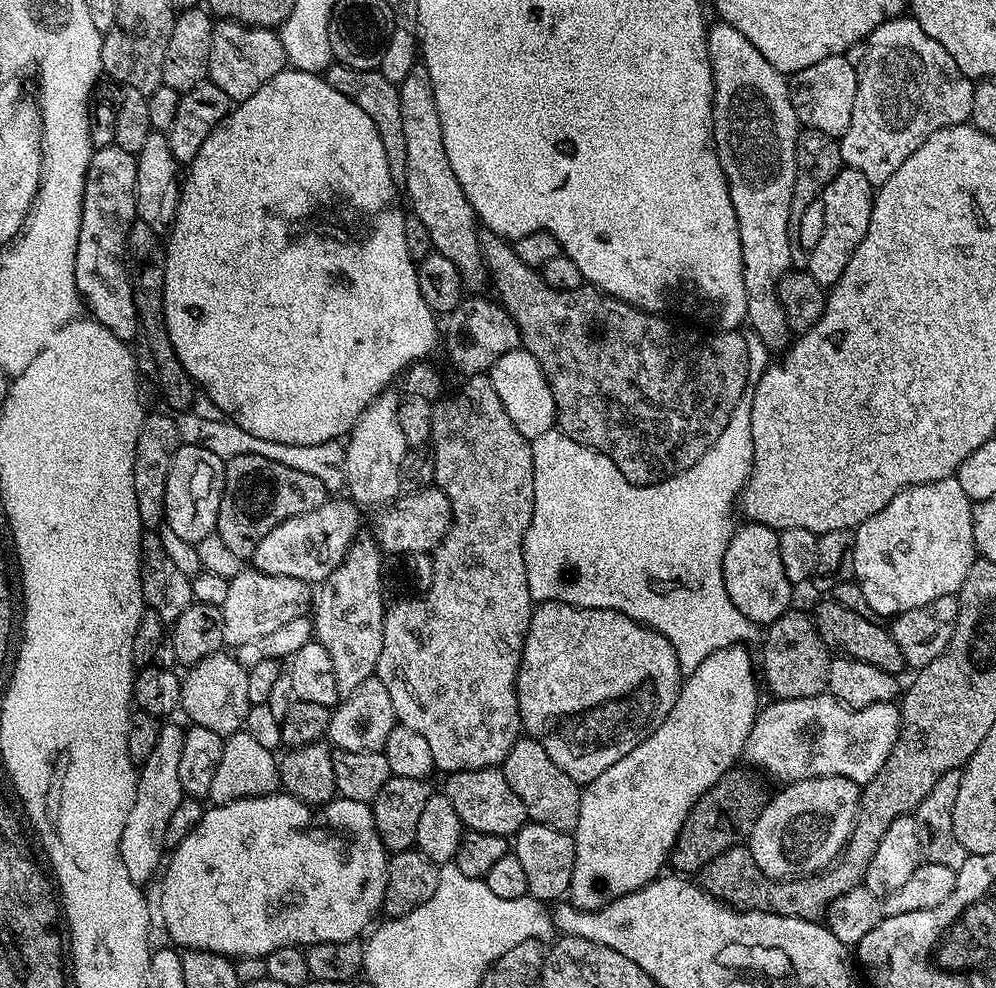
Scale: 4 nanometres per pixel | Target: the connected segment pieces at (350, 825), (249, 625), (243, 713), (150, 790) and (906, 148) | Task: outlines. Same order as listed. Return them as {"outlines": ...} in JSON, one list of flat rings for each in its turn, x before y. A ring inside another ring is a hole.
{"outlines":[[[287,794,248,796,245,800,232,800,229,804,209,807,205,811,204,817,198,822,198,826,194,826,194,830,190,830,190,834,186,834,186,838,182,838,179,846,171,849,166,860,166,867,163,869,163,872,165,871,164,881,160,884,160,916,164,919,164,928,168,931,169,938,174,943,181,944,181,949,194,952,213,952,229,958,265,957,274,950,282,950,282,946,298,948,322,942,355,940,361,935,359,932,364,927,367,929,377,919,377,917,375,918,376,912,378,916,384,907,389,855,388,849,385,848,382,838,374,826,374,814,371,807,362,802,333,798,326,804,313,807,313,805,304,804,295,796]],[[241,570,234,579,229,580,230,591,222,608,222,634,229,649,241,648,262,634,271,634,285,622,294,622,294,618,305,615,314,600,313,589,304,580,271,576,255,570]],[[221,650,210,654,210,658,202,658,202,662,191,665,183,673,180,685,180,708,189,716,192,724,206,726,206,730,214,730,214,734,225,738,233,736,247,725,248,712,253,705,250,702,248,669,236,661,235,655]],[[167,724,161,727,158,743,150,758,139,765,134,806,130,806,130,818,126,818,120,839,120,857,126,870,137,882,150,879,155,874,156,867,157,872,161,867,166,856,164,839,166,826,170,826,170,814,174,814,174,810,178,810,178,802,185,799,182,782,178,782,178,762,182,762,185,729,176,724]],[[901,14,896,19,887,20,882,26,878,26,869,34,868,39,863,41,863,48,864,53,861,54,860,60,858,59,856,64,854,114,850,118,850,126,844,131,843,136,839,137,840,159,847,167,862,170,862,174,866,174,866,182,870,182,873,186,879,186,886,182,886,178,890,178,890,174,894,174,894,170,898,170,898,166,902,166,902,162,906,162,906,158,910,158,910,154,914,154,914,150,918,150,918,146,922,146,922,142,926,142,926,138,930,138,930,134,934,134,946,126,966,124,971,121,972,107,974,106,974,94,972,93,974,84,966,74,962,74,962,70,958,70,958,62,954,62,954,58,950,58,950,54,946,54,946,50,942,50,942,46,938,46,938,42,934,42,934,38,930,38,930,34,926,34,926,30,922,30,922,26,918,26,918,22,908,14]]]}

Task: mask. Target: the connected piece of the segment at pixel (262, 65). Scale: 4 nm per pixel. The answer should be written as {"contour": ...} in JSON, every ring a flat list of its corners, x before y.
{"contour":[[217,19,213,23,207,79,216,84,218,90,226,90,234,102,250,98,262,86,266,86,270,78,285,71,287,64,279,31,255,28,249,24,240,24,237,20]]}

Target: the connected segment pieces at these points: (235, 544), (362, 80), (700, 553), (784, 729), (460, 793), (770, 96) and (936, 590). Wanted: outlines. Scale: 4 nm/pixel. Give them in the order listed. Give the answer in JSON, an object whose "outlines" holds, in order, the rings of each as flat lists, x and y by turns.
{"outlines":[[[242,454,224,465,224,489,215,532,234,554,248,558,274,526,322,506,329,496,318,478,302,474,302,470,290,470,290,466,270,462,270,458]],[[331,63,326,69,326,79,334,90,346,94,350,102,362,106,374,126,378,126,378,138,382,138,382,150,386,150,386,162,390,162,390,178,397,186,406,178,406,134,402,130,402,110,397,85,391,84,379,70,354,70,345,64]],[[740,403,736,407,735,418,726,422,726,430,722,430,722,434,718,434,718,442,714,442,714,446,710,446,710,450,706,450,706,454,702,454,700,461,694,466,690,466,685,472,679,472,677,476,661,480,659,484,631,484,622,474,622,470,618,470,618,466,614,466,614,462,609,456,604,456,601,452,586,447,585,444,574,442,574,438,570,438,559,430,553,430,534,438,530,442,534,462,534,514,524,535,526,582,530,586,533,601,557,600,573,604,575,608,601,608,626,614,637,620,639,624,655,628,657,632,664,635,670,642,670,646,674,646,674,654,685,673,693,672,695,668,702,666,702,662,706,662,706,658,710,658,710,654,714,654,718,650,735,648,748,642,744,640,750,639,755,632,758,632,757,625,751,624,746,618,746,614,742,614,742,610,738,610,738,606,734,606,734,602,730,602,722,574,726,546,734,531,732,508,734,512,740,499,740,493,744,490,744,483,752,473,754,442,750,422,747,420,748,409,747,403]],[[830,694,793,700,773,699,771,703,765,703,759,711,748,735,743,759,749,760,756,768,765,768,774,779,780,780,781,785,819,776,841,776,850,778,861,786,868,784,874,778,874,774,882,770,886,758,890,758,894,742,900,733,900,710,895,703,847,708]],[[499,767,453,772,445,780,448,781,442,788,442,795,450,798,450,803,467,831,512,838,529,823,528,811,526,806,522,806,522,798,510,790,510,782,506,782]],[[716,22,716,25,711,25,711,27,708,28,708,61,712,67,712,81,714,82,714,98,712,99,712,140,716,144,716,153,720,159,720,165,722,166,724,177,728,183,730,202,734,202,734,214,738,218,738,238,742,242,742,274,744,275,746,302,748,303,746,320,750,325,751,331,759,334,760,341,764,343,769,350,776,350,776,348,784,350,787,349,790,343,790,329,788,319,782,310,780,299,776,291,778,290,782,277,792,268,788,227,790,226,790,206,792,205,794,174,796,173,796,139,798,138,802,125,800,121,796,119,794,106,790,102,788,82,785,73,774,70,774,66,770,66,770,62,766,62,766,58,762,58,762,54,758,54,758,50,754,50,754,46,750,46,750,42,746,42,746,38,742,38,742,34,738,34,738,30,734,30,734,26,723,22]],[[947,476,938,482,926,482,902,490,890,498,890,502,886,502,878,514,866,518,866,522,856,527,852,574,877,617,895,618,901,612,934,602,934,598,956,596,959,593,962,582,966,582,968,572,978,556,972,529,973,503,966,490,958,486,956,477]]]}

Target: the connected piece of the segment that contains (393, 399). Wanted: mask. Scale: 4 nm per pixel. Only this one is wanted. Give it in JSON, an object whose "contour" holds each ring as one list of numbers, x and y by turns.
{"contour":[[385,390,362,410,344,444,344,479,346,492,357,505,387,506,401,495,400,467,410,450,398,422,401,397]]}

